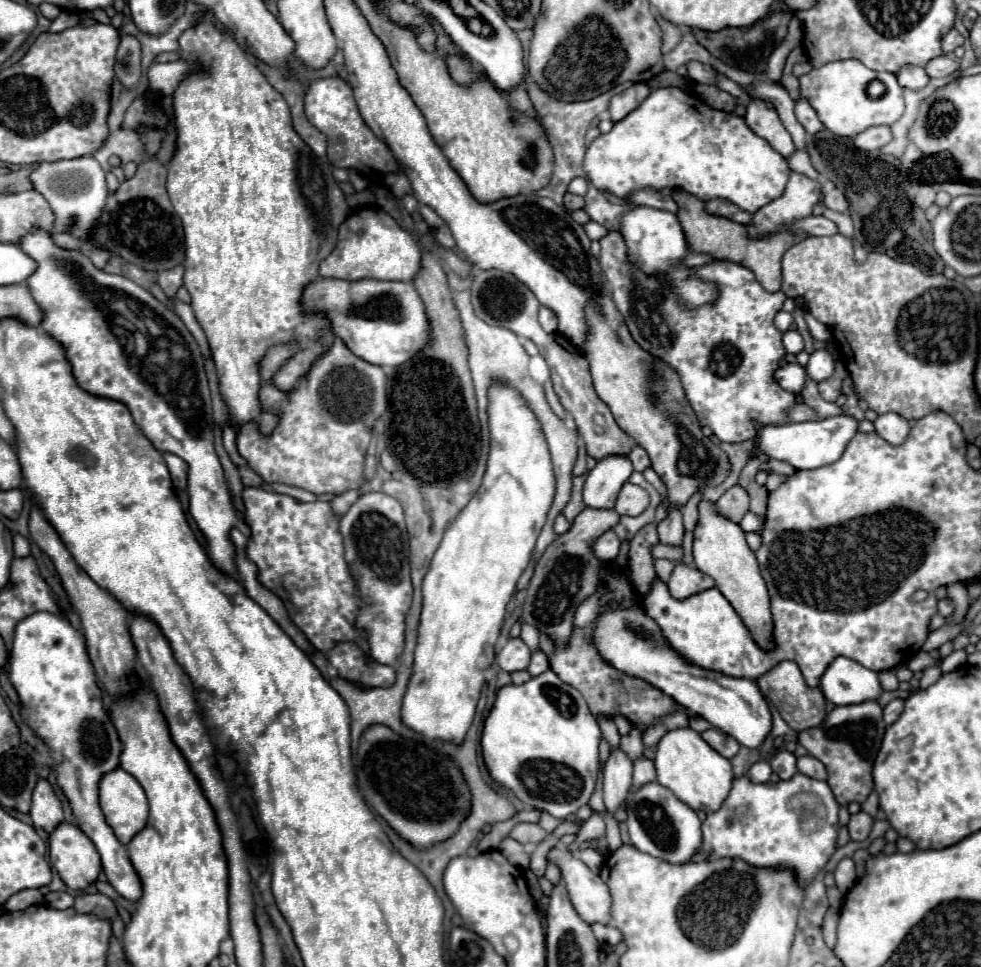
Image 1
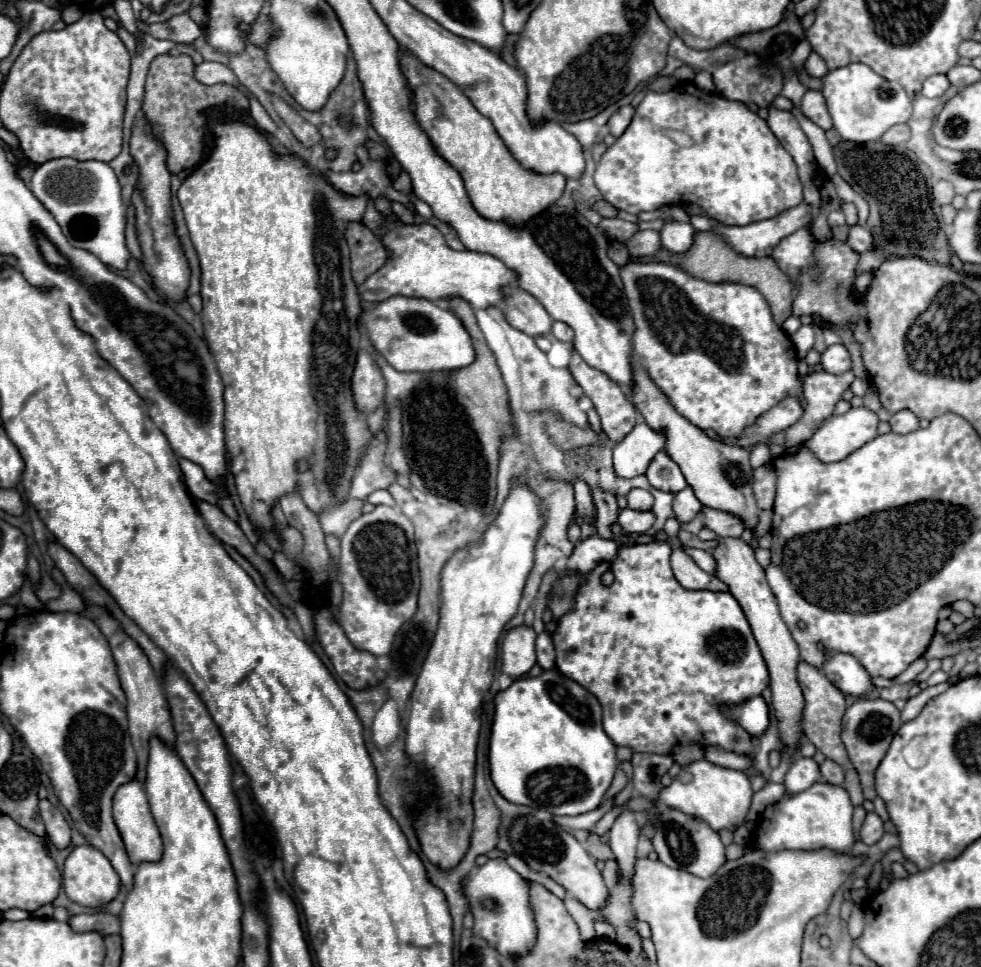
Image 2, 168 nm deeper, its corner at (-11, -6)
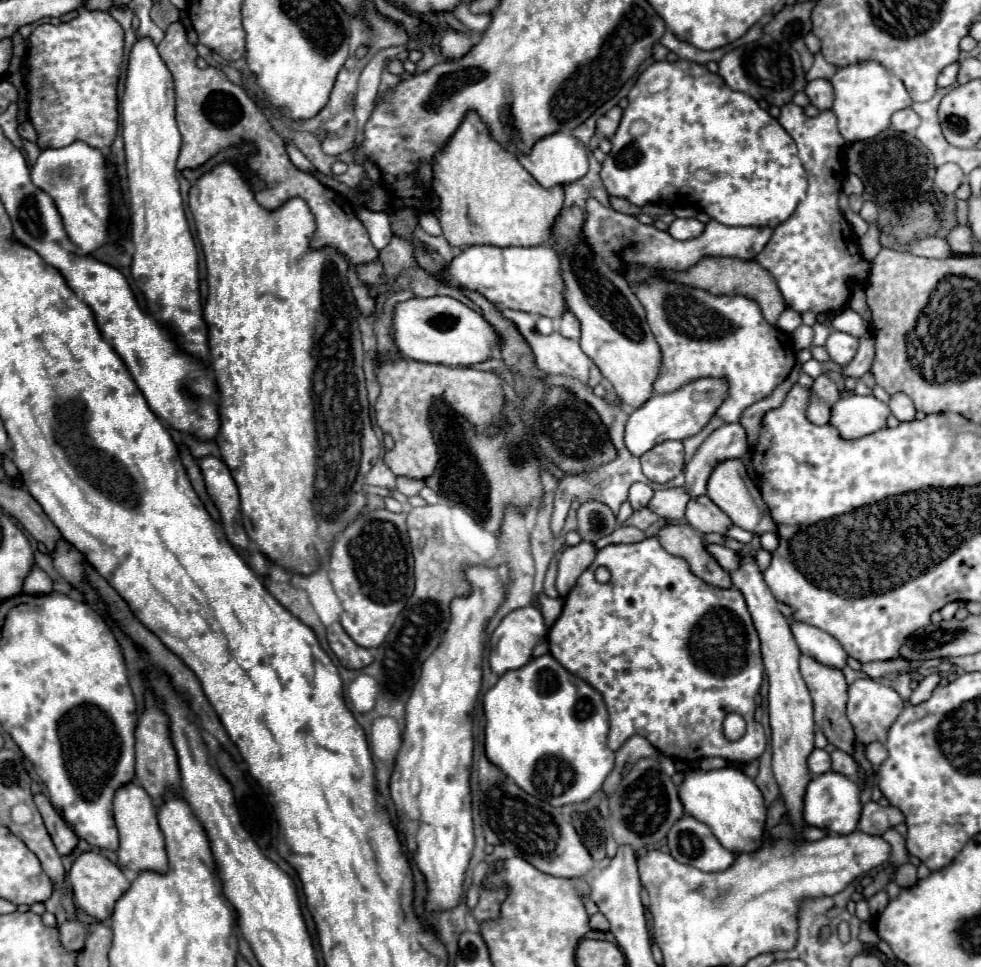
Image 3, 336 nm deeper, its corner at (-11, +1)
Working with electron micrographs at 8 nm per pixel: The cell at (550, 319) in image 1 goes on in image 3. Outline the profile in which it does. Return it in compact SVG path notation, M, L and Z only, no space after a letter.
M566 311L560 321L562 321L560 323L560 333L564 337L570 337L570 339L578 339L580 337L580 323L578 323L578 319L576 319L574 313Z

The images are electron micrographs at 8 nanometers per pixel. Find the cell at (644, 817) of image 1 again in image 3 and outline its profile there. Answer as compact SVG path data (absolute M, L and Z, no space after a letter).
M688 815L670 829L668 847L676 861L700 871L724 871L734 861L734 855L718 843L710 827Z

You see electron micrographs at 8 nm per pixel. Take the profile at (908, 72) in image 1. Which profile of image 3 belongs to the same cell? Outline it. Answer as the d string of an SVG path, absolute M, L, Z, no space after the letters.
M958 63L948 65L940 75L938 75L938 87L952 87L958 77Z

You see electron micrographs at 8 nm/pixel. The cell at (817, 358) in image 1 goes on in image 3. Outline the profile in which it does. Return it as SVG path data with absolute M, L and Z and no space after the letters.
M834 331L826 341L826 349L828 349L832 361L836 361L840 365L848 365L848 361L852 361L852 357L858 351L858 339L848 333Z

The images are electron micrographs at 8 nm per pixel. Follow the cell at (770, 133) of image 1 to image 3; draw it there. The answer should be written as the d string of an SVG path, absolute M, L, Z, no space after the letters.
M788 103L780 109L780 125L798 145L798 157L808 173L806 197L798 203L794 215L780 223L768 245L754 257L778 283L778 289L788 309L796 313L838 313L846 307L854 283L866 283L870 263L860 255L858 237L850 229L844 213L838 207L838 197L844 181L840 151L846 145L838 131L836 115L828 109L818 117L808 117L802 107Z

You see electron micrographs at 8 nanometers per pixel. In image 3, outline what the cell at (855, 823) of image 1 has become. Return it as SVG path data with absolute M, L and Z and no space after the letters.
M868 801L862 809L858 829L868 835L884 835L890 827L904 823L904 813L896 807L882 807L876 801Z

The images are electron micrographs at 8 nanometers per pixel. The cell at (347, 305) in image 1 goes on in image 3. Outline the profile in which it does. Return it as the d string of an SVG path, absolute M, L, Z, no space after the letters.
M414 297L398 303L392 323L392 339L398 351L408 359L450 367L470 367L482 363L492 357L494 347L500 343L498 331L484 319L482 313L452 297Z

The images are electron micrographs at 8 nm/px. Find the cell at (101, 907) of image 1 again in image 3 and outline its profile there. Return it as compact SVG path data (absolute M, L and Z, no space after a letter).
M66 921L58 927L60 943L66 951L80 951L86 941L86 925L80 921Z

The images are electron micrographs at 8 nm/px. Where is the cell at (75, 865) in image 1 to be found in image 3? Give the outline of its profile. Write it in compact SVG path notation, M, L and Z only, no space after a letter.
M82 853L74 861L72 869L68 871L68 883L72 887L76 905L82 911L86 911L90 917L98 919L98 921L106 921L106 919L112 917L114 903L130 887L130 881L124 877L124 873L120 871L120 867L112 865L104 855L98 855L98 853Z

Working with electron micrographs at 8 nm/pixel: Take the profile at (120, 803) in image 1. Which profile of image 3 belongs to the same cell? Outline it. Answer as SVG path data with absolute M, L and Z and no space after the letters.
M128 783L114 795L114 821L116 829L120 833L120 847L116 851L118 863L126 869L132 869L136 873L142 871L154 871L154 873L166 873L168 871L168 859L164 849L164 835L158 827L156 819L156 807L152 805L150 795L136 783Z

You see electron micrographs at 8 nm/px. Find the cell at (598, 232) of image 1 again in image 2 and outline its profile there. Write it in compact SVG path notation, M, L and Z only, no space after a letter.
M642 230L636 232L630 240L626 240L626 248L630 256L656 256L660 252L661 242L659 232Z

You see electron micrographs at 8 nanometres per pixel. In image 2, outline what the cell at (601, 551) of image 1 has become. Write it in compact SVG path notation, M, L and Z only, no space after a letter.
M594 534L574 548L572 556L568 558L566 570L578 570L582 574L588 574L602 562L614 562L620 548L622 546L616 540L604 540Z

